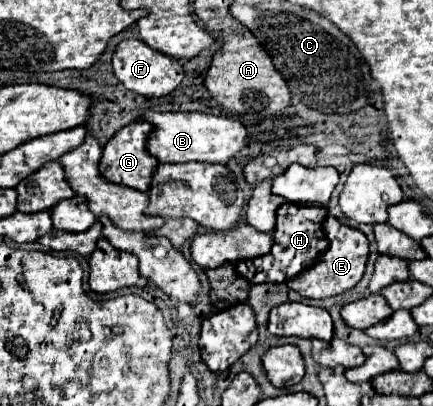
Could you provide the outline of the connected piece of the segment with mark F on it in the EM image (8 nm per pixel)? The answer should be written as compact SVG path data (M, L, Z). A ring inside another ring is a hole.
M122 40L112 56L112 66L114 66L114 74L116 78L132 92L138 92L142 96L148 98L160 98L170 94L184 78L184 68L178 60L162 56L160 52L154 52L152 48L148 48L146 44L142 44L140 40Z

